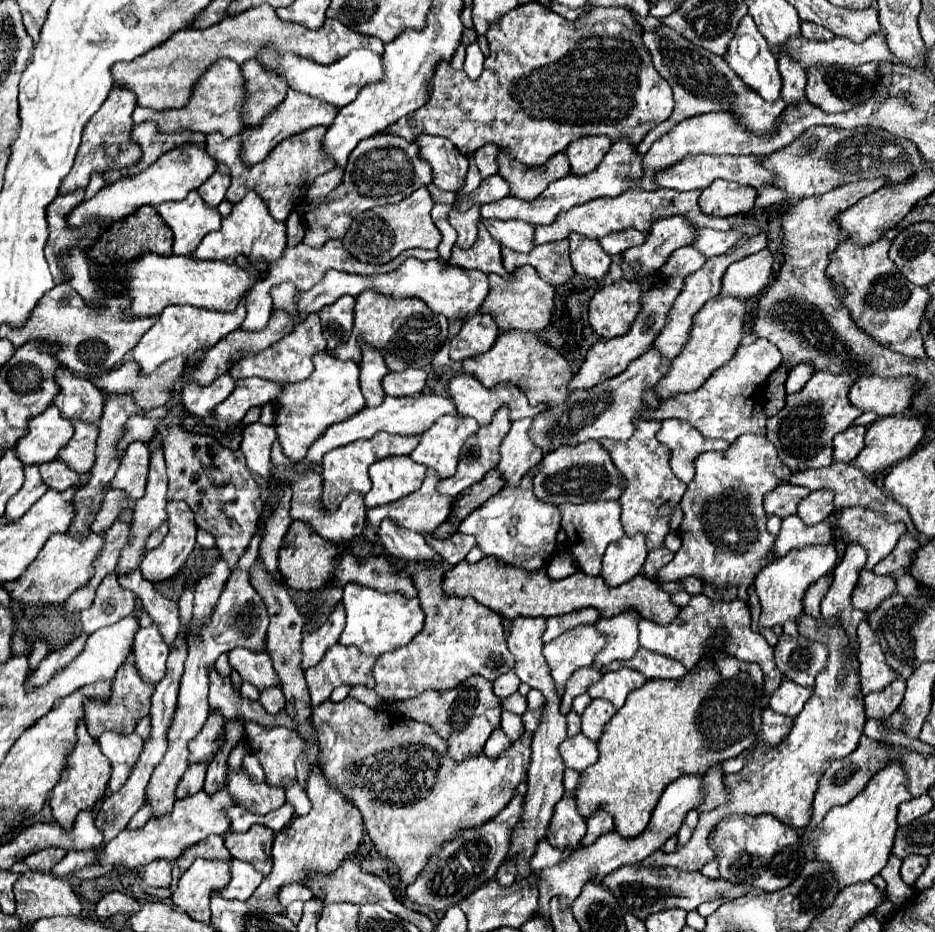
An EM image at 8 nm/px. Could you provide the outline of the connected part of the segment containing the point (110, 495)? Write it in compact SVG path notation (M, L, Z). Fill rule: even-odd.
M109 489L99 505L99 509L95 511L95 519L91 523L91 531L105 531L111 527L111 523L121 515L123 521L131 523L131 511L133 511L133 503L127 497L127 493L117 491L117 489Z

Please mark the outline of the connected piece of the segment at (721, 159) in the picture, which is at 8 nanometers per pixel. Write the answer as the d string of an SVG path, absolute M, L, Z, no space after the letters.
M689 155L683 161L661 169L655 173L655 185L657 187L669 187L677 191L691 191L691 189L705 189L709 187L715 179L727 179L735 181L739 185L751 185L755 189L761 189L765 185L771 185L769 181L773 179L769 171L765 171L759 165L759 159L755 155L739 155L739 157L729 157L729 155Z

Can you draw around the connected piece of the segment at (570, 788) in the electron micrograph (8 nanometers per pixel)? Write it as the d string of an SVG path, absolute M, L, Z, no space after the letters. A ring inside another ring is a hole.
M567 769L565 771L565 793L575 793L575 789L579 787L579 773L577 771L571 771L571 769Z

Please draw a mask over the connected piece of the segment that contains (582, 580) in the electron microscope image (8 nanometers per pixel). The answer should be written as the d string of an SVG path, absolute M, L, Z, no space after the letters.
M483 557L479 563L461 561L449 571L443 573L441 589L449 597L473 597L481 605L493 609L501 617L553 617L569 611L577 611L583 607L595 607L603 617L613 617L625 611L637 611L643 619L651 619L659 625L669 625L677 619L679 605L671 601L671 595L665 593L655 581L647 579L643 573L635 575L631 581L609 587L601 577L589 577L585 573L573 573L561 581L549 581L545 571L539 569L535 573L527 573L523 569L513 569L495 557Z

